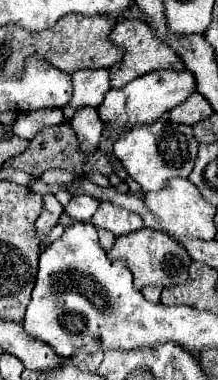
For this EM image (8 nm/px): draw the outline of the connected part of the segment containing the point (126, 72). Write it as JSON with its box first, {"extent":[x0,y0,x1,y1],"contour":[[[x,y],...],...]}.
{"extent":[108,20,184,88],"contour":[[[118,20],[110,32],[110,42],[120,46],[124,50],[124,58],[120,64],[108,68],[110,78],[112,78],[112,88],[122,88],[124,84],[132,82],[138,76],[144,76],[152,70],[184,70],[184,62],[180,56],[164,42],[160,42],[154,34],[154,30],[144,24],[142,20]]]}

